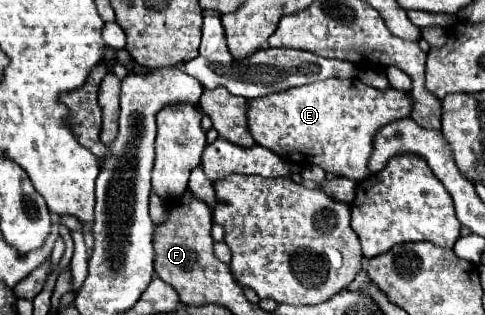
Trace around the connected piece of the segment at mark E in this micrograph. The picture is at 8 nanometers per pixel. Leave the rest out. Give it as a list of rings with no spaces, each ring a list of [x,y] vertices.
[[[331,78],[249,100],[247,124],[253,140],[283,160],[301,166],[315,164],[325,172],[361,182],[369,176],[367,160],[373,150],[375,132],[393,120],[407,118],[411,106],[411,92],[395,88],[377,90],[357,78]]]

